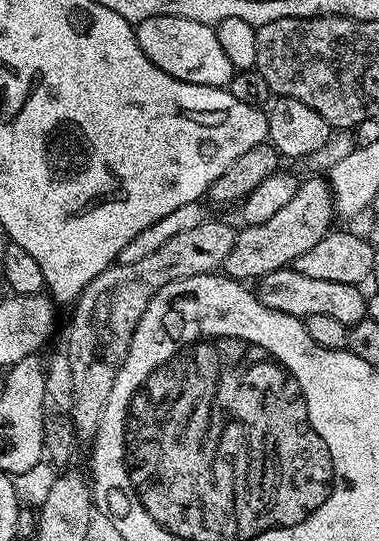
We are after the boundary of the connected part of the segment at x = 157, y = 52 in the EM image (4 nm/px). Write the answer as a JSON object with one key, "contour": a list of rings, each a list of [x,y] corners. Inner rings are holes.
{"contour":[[[157,16],[141,20],[136,25],[140,50],[148,54],[148,58],[164,74],[172,78],[180,78],[180,82],[226,88],[234,77],[235,69],[228,62],[228,54],[224,46],[220,46],[217,31],[211,25],[192,22],[192,18],[176,18],[175,16]]]}

